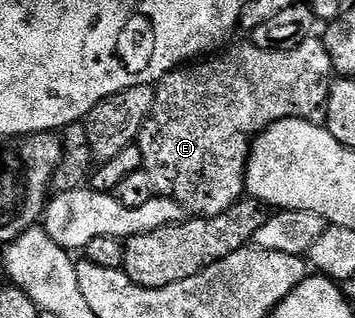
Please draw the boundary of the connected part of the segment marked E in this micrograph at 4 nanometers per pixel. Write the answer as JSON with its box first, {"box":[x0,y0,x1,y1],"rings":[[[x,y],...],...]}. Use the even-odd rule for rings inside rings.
{"box":[137,34,333,218],"rings":[[[312,34],[294,46],[270,47],[258,48],[255,44],[228,47],[210,58],[176,67],[154,85],[153,110],[139,132],[137,143],[143,159],[142,171],[149,174],[158,195],[177,201],[184,210],[199,218],[225,214],[225,210],[244,199],[247,160],[255,137],[278,120],[315,120],[324,115],[333,69],[322,39]]]}

